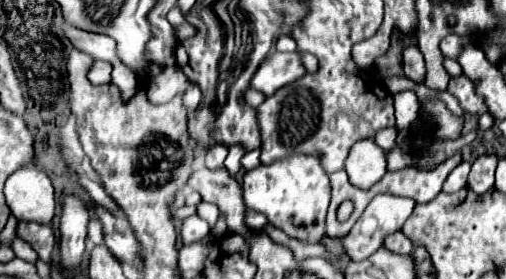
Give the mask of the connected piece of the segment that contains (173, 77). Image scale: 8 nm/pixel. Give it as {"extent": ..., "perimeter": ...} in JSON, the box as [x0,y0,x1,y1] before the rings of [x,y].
{"extent":[148,67,188,103],"perimeter":[[[164,67],[160,75],[148,81],[148,99],[150,103],[168,103],[188,87],[188,77],[180,71],[180,67]]]}

